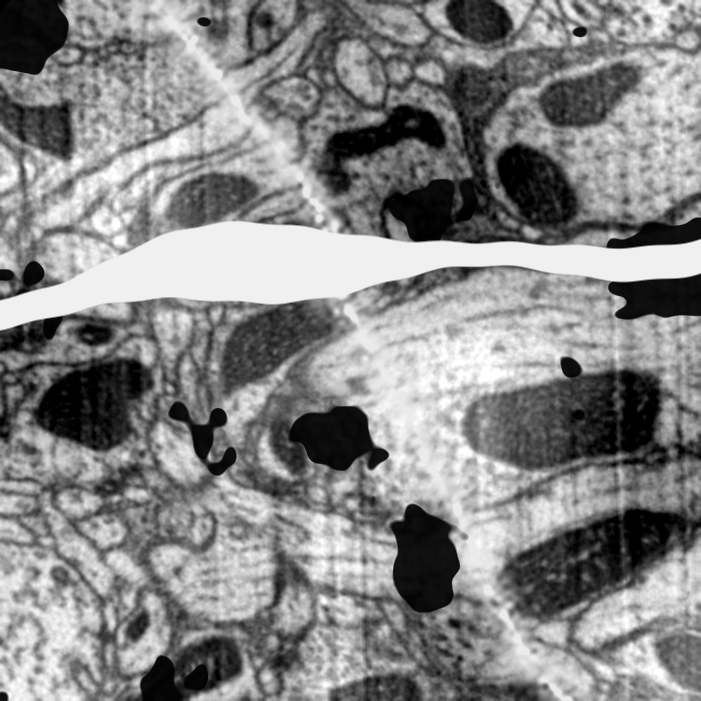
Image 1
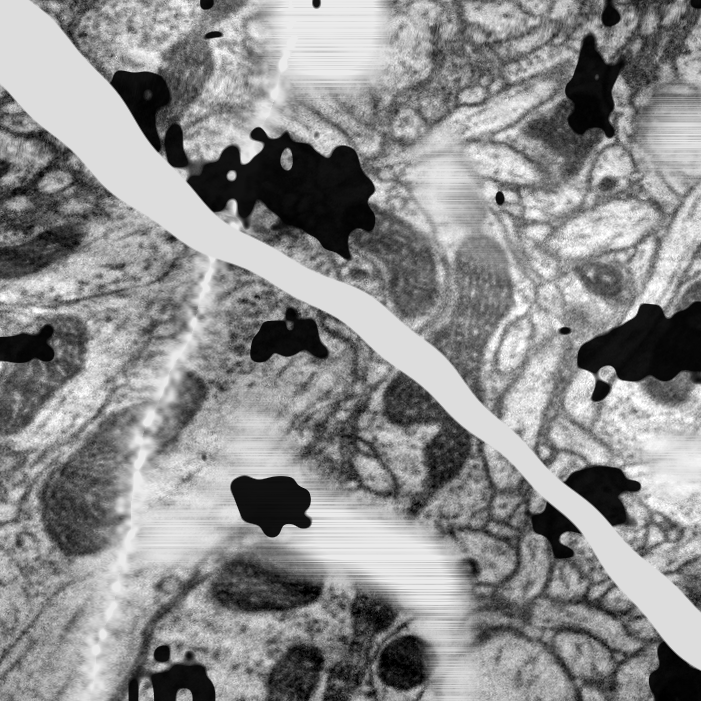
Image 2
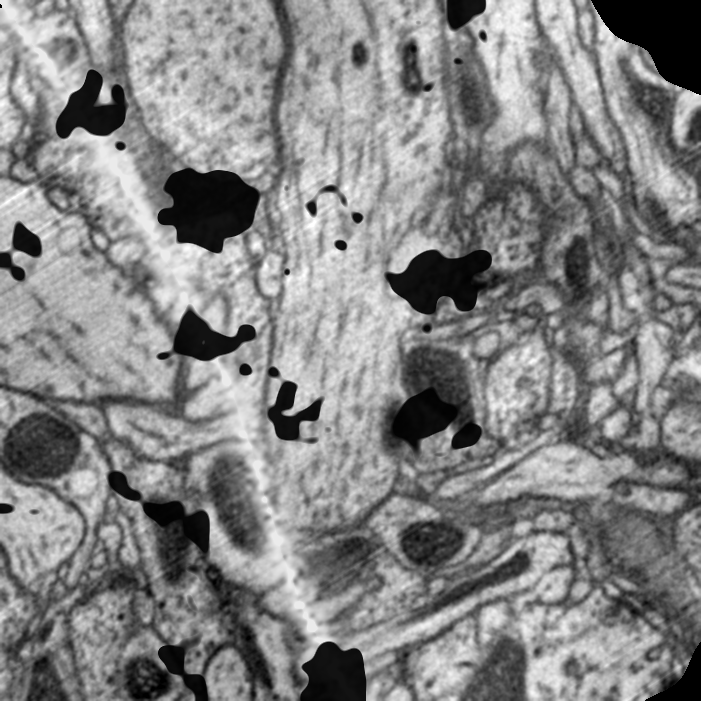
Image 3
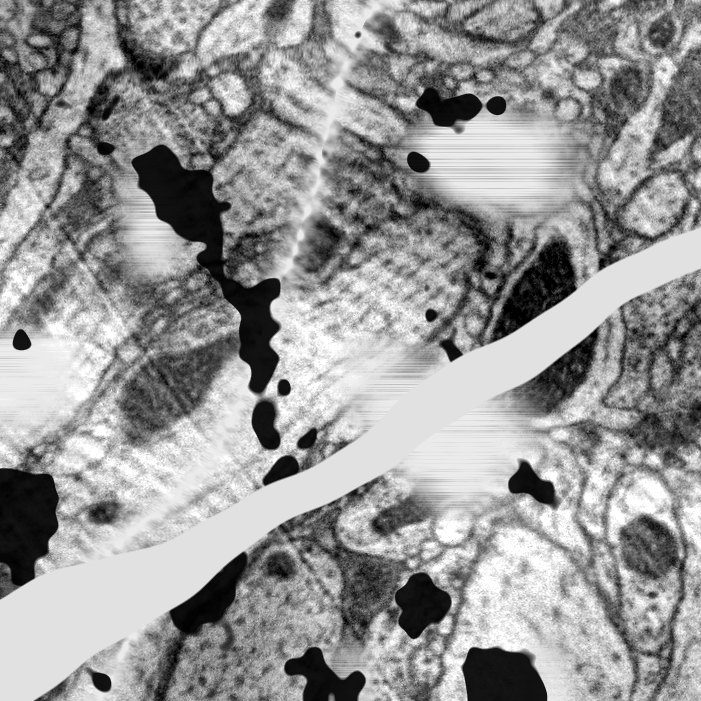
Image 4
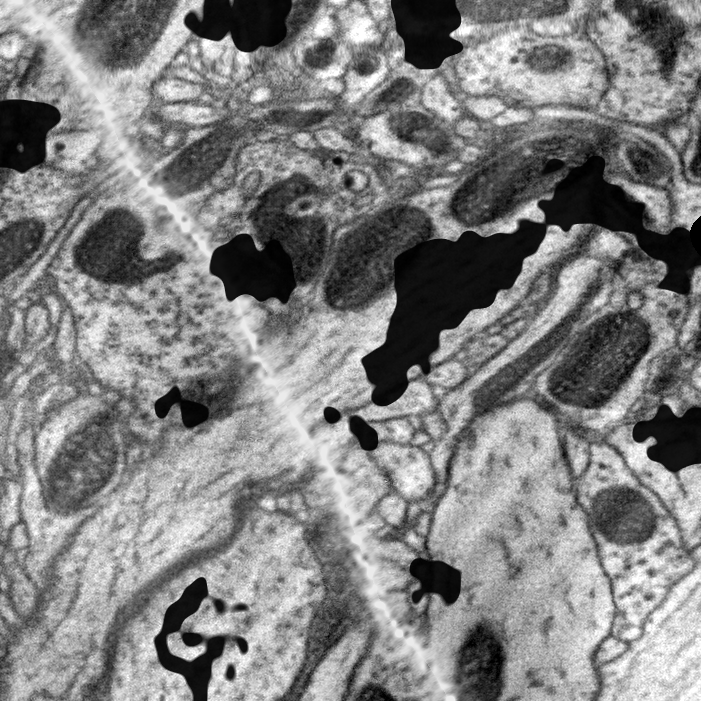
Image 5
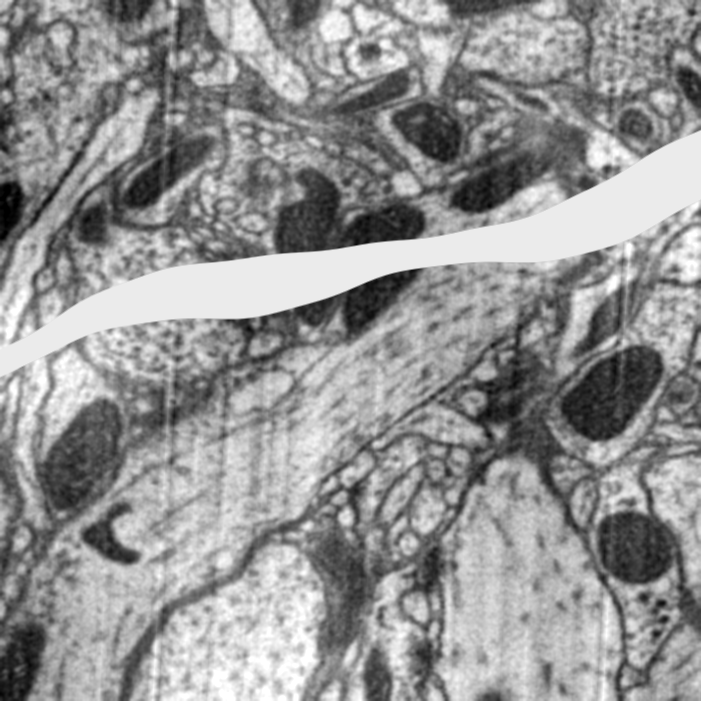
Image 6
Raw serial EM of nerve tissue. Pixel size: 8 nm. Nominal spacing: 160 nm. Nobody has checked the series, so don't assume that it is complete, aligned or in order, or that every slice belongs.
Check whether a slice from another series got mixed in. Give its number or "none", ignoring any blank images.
none

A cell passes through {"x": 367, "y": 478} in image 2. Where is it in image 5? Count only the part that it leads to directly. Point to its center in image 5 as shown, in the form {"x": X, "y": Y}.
{"x": 337, "y": 431}

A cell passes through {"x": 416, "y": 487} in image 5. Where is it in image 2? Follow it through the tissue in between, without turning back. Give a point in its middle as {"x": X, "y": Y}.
{"x": 472, "y": 557}

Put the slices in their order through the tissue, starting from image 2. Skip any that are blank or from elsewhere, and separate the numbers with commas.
2, 1, 4, 3, 6, 5

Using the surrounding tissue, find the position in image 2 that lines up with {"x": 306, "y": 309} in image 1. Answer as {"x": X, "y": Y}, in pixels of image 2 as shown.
{"x": 460, "y": 356}

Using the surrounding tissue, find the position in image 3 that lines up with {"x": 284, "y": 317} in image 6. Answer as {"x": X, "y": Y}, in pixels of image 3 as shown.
{"x": 443, "y": 327}

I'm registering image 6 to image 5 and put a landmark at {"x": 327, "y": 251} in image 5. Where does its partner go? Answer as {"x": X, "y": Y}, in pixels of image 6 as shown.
{"x": 325, "y": 238}

